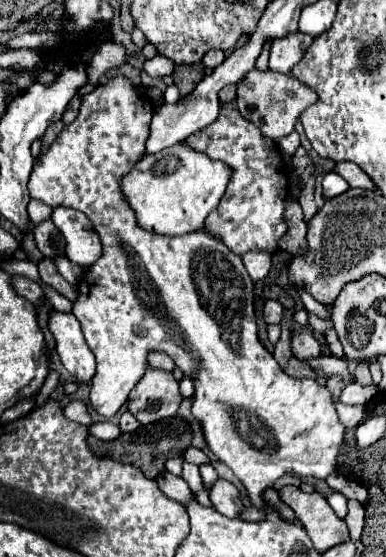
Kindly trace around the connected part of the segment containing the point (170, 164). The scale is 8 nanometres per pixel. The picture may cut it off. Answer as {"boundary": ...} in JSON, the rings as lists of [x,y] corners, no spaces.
{"boundary":[[[179,141],[175,147],[167,147],[167,151],[159,151],[155,155],[145,155],[123,179],[121,179],[121,189],[137,213],[137,223],[159,235],[183,235],[189,231],[197,231],[203,227],[207,215],[217,209],[225,187],[231,179],[231,167],[225,165],[223,161],[213,161],[209,155],[203,155],[199,151],[191,151],[185,141]]]}

